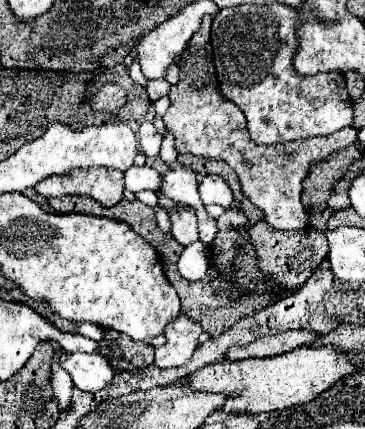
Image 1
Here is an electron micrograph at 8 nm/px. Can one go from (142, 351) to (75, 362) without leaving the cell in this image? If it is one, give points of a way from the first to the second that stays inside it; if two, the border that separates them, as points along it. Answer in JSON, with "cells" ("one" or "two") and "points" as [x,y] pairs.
{"cells":"two","points":[[99,352],[100,355],[104,355],[104,357],[108,359],[110,365],[112,365],[112,367],[115,368],[115,370],[117,370],[118,373]]}

